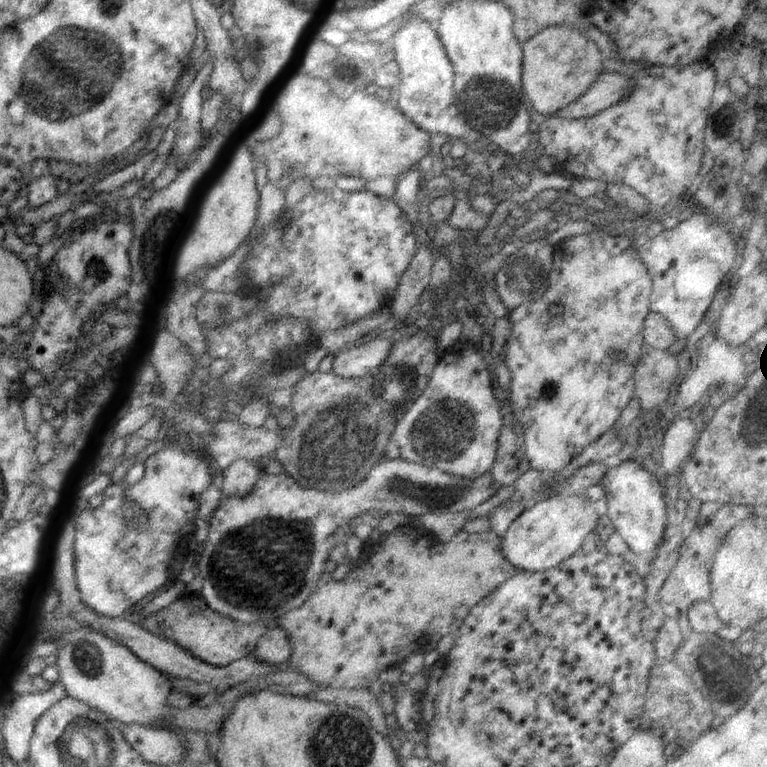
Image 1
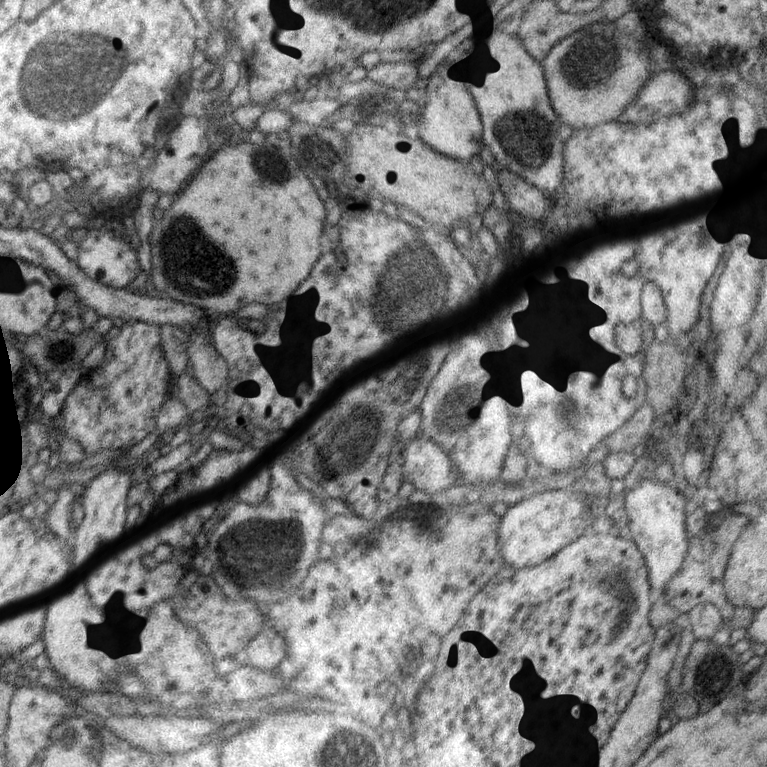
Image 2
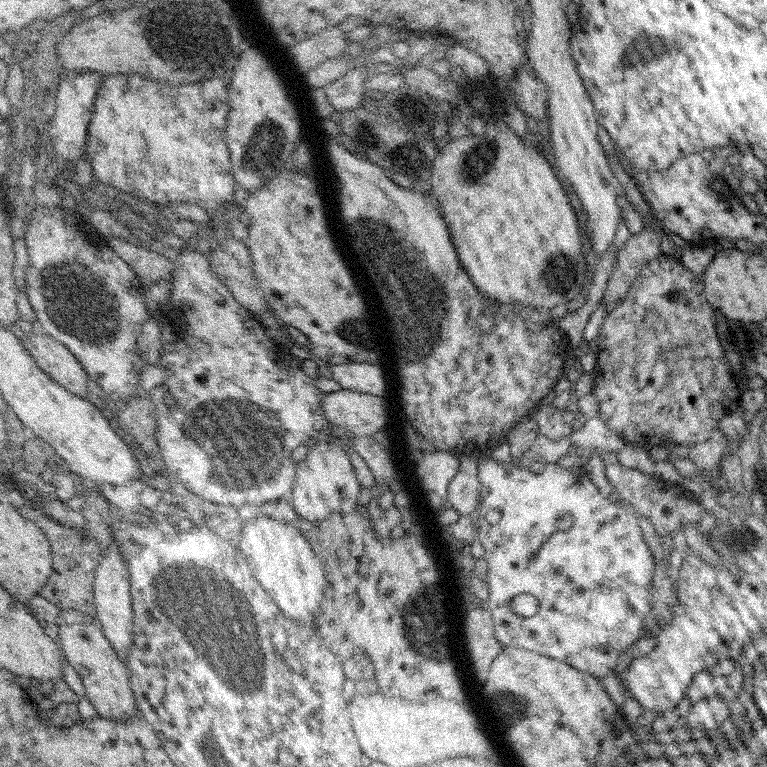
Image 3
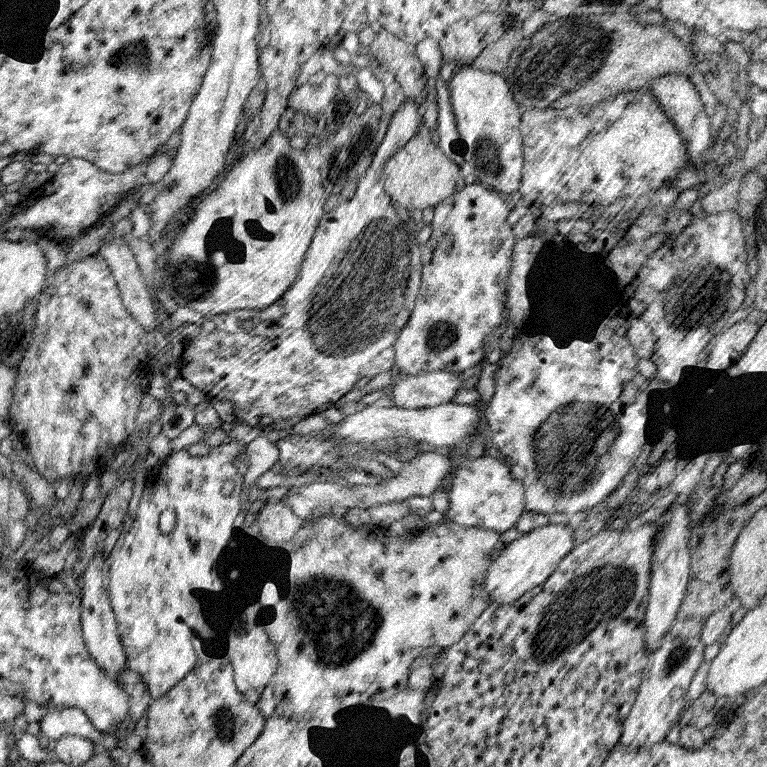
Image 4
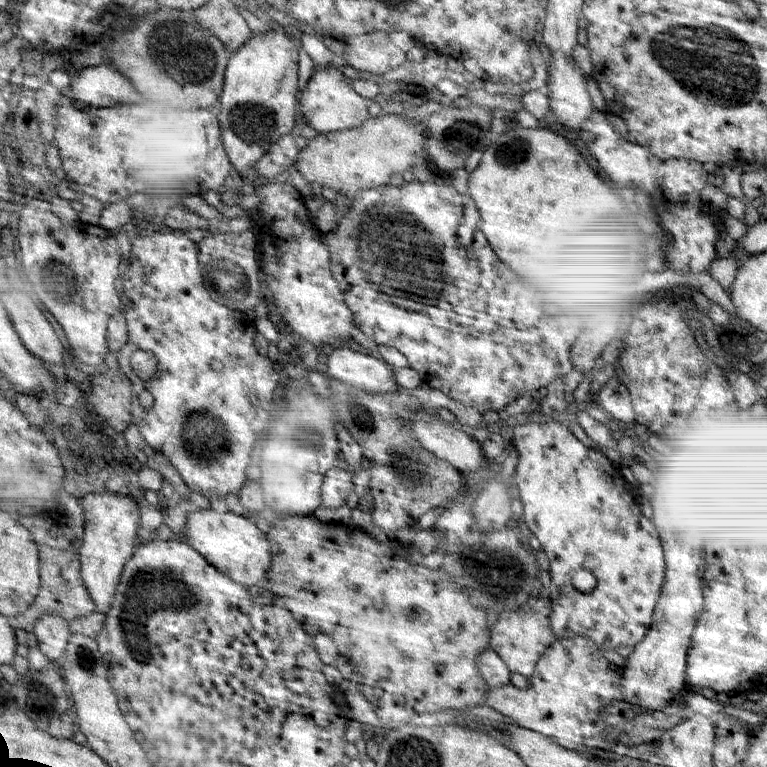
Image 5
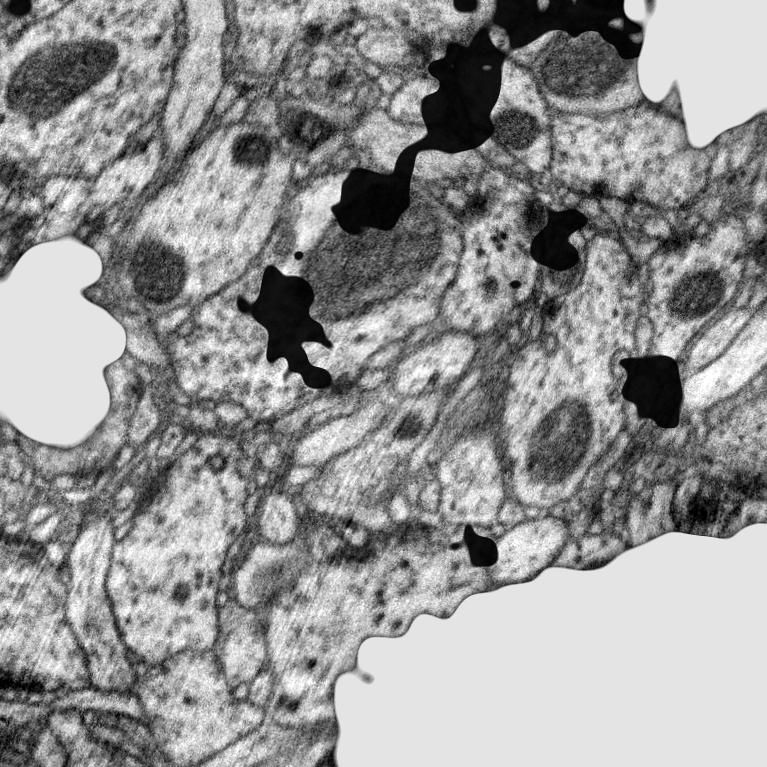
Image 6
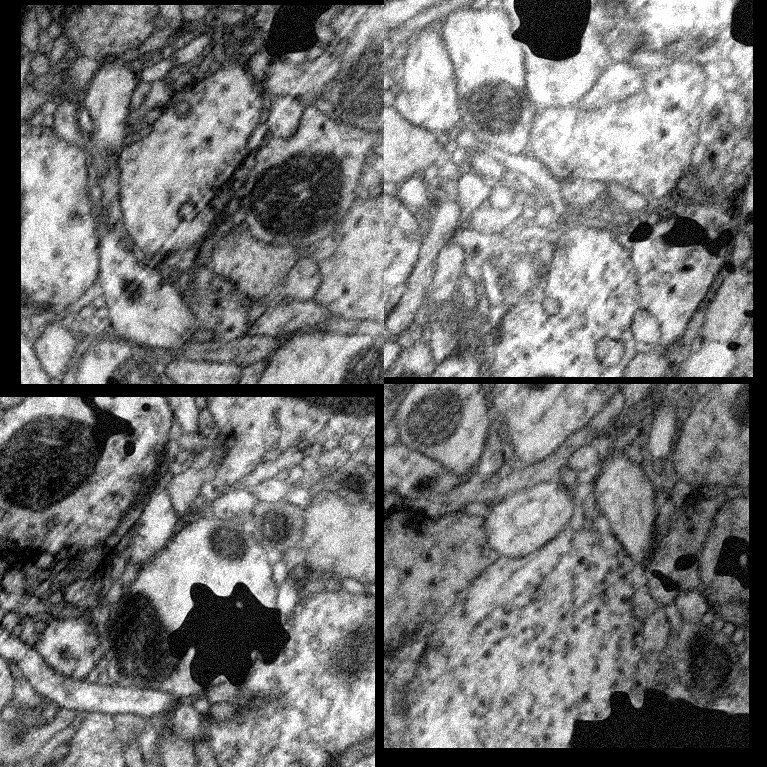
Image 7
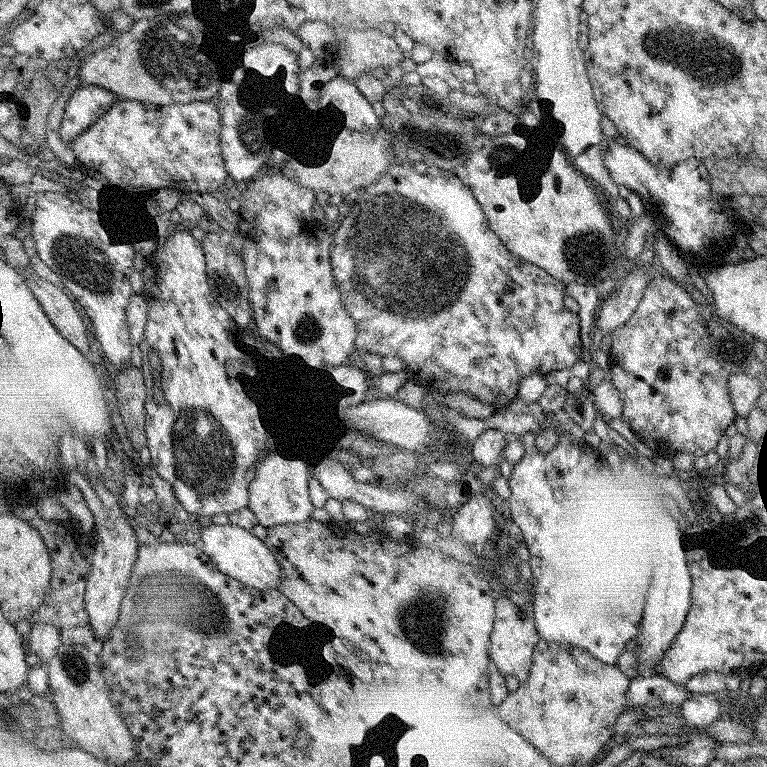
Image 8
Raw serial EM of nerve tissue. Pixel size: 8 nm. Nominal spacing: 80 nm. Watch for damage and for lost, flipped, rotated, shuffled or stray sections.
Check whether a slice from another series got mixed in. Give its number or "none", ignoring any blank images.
none

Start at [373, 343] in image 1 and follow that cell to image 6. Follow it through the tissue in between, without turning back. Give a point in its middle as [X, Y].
[447, 362]

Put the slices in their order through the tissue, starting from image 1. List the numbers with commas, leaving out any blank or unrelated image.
1, 7, 2, 5, 6, 8, 4, 3

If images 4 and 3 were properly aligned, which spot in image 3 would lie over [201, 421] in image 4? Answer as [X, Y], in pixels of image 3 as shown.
[533, 435]

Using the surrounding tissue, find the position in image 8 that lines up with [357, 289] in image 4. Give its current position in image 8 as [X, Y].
[415, 249]

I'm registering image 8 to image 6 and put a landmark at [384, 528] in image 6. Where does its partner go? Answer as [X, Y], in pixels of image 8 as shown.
[367, 525]

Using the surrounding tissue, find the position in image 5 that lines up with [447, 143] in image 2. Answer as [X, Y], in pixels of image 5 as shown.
[334, 121]

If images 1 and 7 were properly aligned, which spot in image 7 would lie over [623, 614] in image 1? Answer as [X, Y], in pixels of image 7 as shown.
[608, 597]

